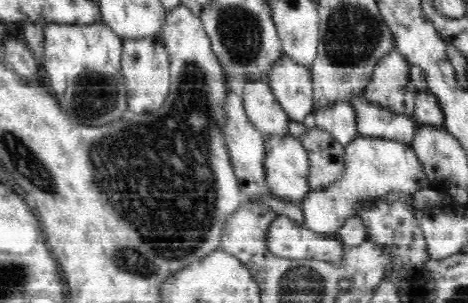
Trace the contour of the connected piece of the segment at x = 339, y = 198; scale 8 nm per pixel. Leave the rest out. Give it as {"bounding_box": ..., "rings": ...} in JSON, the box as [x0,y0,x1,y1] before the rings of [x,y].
{"bounding_box":[300,135,428,234],"rings":[[[359,135],[344,146],[345,169],[338,180],[318,190],[311,190],[300,204],[307,229],[316,234],[335,233],[365,202],[388,192],[415,193],[428,186],[424,166],[411,145],[385,138]]]}

